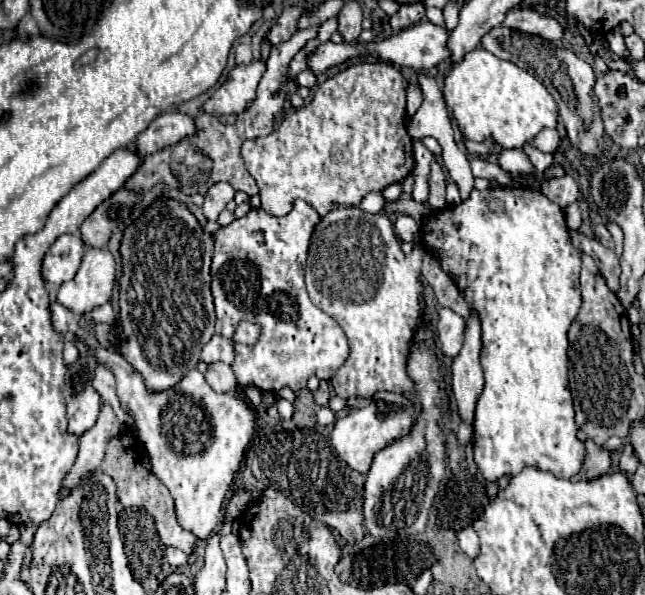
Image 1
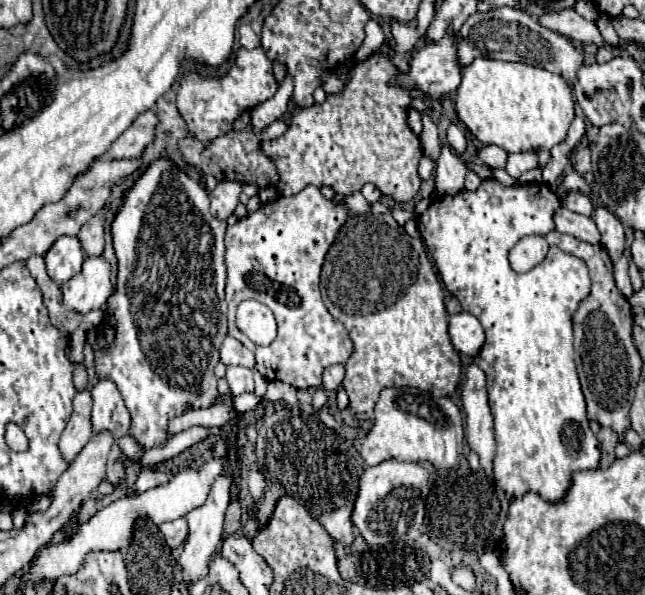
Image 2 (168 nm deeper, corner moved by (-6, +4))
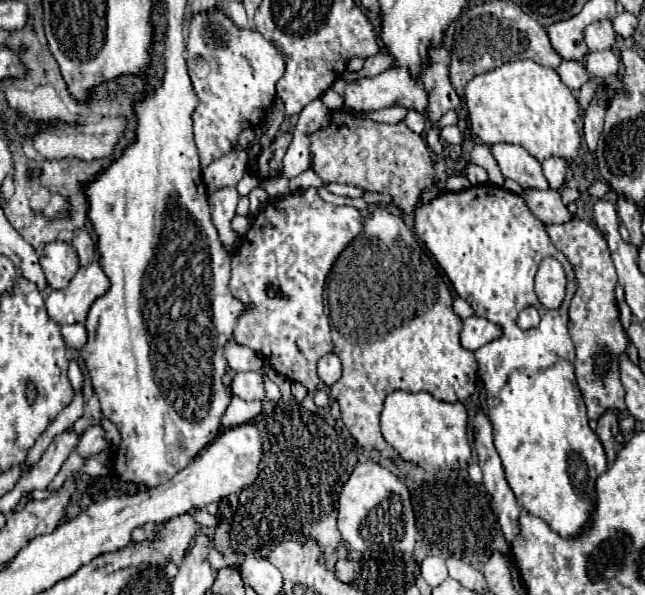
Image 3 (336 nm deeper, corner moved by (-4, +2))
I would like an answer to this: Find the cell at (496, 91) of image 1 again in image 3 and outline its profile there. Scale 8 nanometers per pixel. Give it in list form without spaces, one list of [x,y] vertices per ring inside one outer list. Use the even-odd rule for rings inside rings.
[[[532,60],[502,64],[496,70],[474,76],[466,86],[468,116],[474,134],[488,146],[516,144],[526,148],[538,162],[558,156],[566,162],[574,160],[580,150],[580,106],[560,76]]]

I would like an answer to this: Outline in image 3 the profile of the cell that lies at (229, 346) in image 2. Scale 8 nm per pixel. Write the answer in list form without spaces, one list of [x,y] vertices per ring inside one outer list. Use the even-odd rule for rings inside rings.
[[[228,344],[226,346],[226,360],[234,372],[248,372],[248,370],[262,370],[264,360],[250,348],[242,344]]]

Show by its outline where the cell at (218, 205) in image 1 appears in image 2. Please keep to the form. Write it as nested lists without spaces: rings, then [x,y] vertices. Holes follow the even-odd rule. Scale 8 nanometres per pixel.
[[[230,180],[218,182],[218,186],[210,194],[212,216],[216,216],[216,218],[232,216],[236,204],[238,204],[240,192],[242,192],[242,184],[240,182],[230,182]]]

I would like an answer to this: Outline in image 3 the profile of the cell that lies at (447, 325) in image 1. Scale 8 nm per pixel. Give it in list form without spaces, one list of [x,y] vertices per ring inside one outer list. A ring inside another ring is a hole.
[[[470,316],[468,320],[464,320],[460,340],[466,350],[474,352],[490,340],[496,340],[498,336],[502,336],[502,328],[498,328],[498,324],[490,324],[490,320],[482,320],[478,316]]]

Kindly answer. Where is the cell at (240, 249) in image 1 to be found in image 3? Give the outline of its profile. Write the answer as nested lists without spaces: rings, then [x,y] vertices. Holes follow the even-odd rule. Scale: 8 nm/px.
[[[308,188],[306,192],[294,192],[284,198],[268,202],[262,212],[254,218],[252,228],[242,238],[238,252],[232,256],[232,278],[230,290],[236,298],[246,304],[252,304],[252,310],[240,316],[234,338],[238,344],[244,344],[258,352],[268,366],[272,366],[278,374],[286,376],[292,382],[300,382],[308,388],[308,392],[316,392],[320,384],[316,374],[316,362],[320,356],[334,350],[330,338],[330,322],[324,314],[324,282],[340,252],[362,232],[362,216],[354,206],[334,206],[324,202],[316,188]]]

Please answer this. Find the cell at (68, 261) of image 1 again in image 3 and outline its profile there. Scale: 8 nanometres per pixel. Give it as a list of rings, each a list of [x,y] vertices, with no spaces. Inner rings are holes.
[[[50,242],[42,250],[40,266],[46,274],[46,280],[50,288],[62,290],[68,286],[68,282],[78,272],[78,254],[76,250],[66,242]]]

